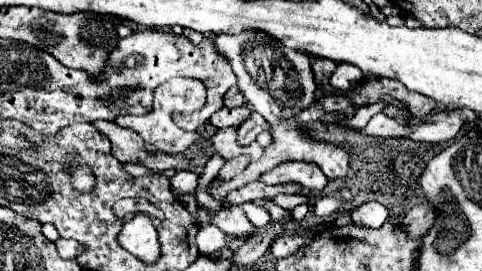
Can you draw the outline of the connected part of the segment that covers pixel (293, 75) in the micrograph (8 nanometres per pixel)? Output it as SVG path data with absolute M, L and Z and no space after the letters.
M249 30L249 32L243 32L241 36L221 34L221 36L213 38L213 42L217 44L217 50L225 52L225 56L229 58L233 72L237 76L237 86L241 88L247 104L253 106L253 110L257 110L271 126L273 142L263 150L263 156L257 162L251 162L235 178L221 180L217 184L209 182L207 194L211 194L221 206L227 206L225 198L229 192L233 192L249 182L259 180L261 174L265 174L271 168L279 166L281 162L289 162L289 160L313 162L323 170L323 174L329 180L345 178L347 170L349 170L351 152L345 150L343 146L335 146L327 140L309 136L303 126L293 122L299 116L299 112L303 112L305 108L309 108L315 102L317 84L315 84L315 74L311 70L311 60L307 56L301 56L301 52L289 52L289 50L281 48L281 44L277 44L277 40L269 40L269 36L263 32Z

